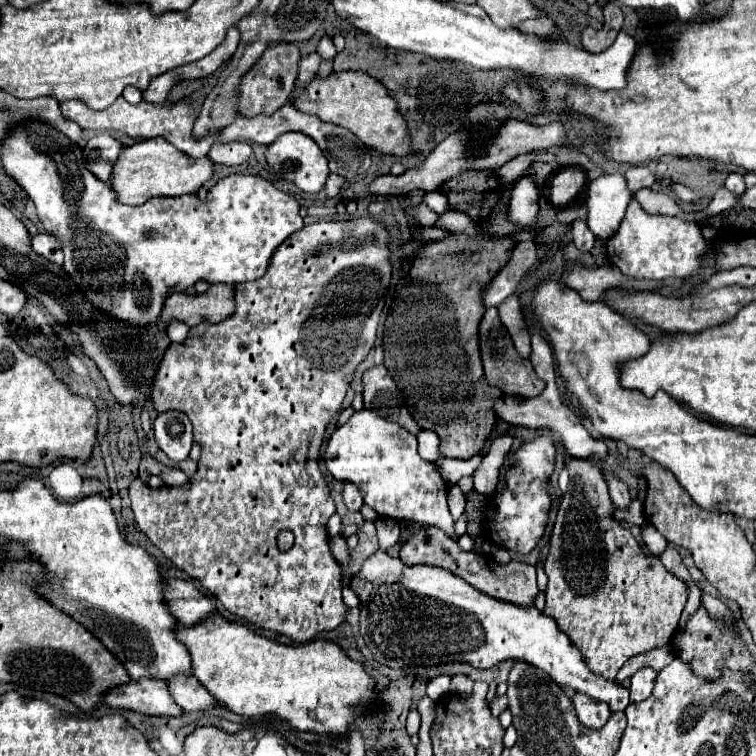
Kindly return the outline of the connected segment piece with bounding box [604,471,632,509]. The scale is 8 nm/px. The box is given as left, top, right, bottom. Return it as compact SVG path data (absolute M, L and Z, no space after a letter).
M604 471L604 477L606 477L608 487L610 487L612 503L614 503L616 507L620 507L620 509L628 509L630 503L632 503L632 497L630 497L630 493L628 493L628 487L626 487L620 479L616 479L610 471Z

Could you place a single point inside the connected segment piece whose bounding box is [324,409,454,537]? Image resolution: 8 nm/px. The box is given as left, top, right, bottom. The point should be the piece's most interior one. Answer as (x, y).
(379, 456)

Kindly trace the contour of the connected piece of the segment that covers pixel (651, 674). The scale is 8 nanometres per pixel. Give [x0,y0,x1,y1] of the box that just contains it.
[630,667,658,703]

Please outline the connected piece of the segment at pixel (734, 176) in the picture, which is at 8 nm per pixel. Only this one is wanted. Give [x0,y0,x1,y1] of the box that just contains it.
[724,173,746,195]

